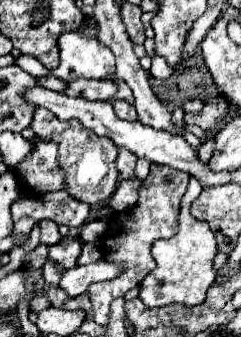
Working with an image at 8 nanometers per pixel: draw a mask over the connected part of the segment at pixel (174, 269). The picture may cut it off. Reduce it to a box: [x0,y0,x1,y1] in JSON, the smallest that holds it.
[139,176,217,308]

